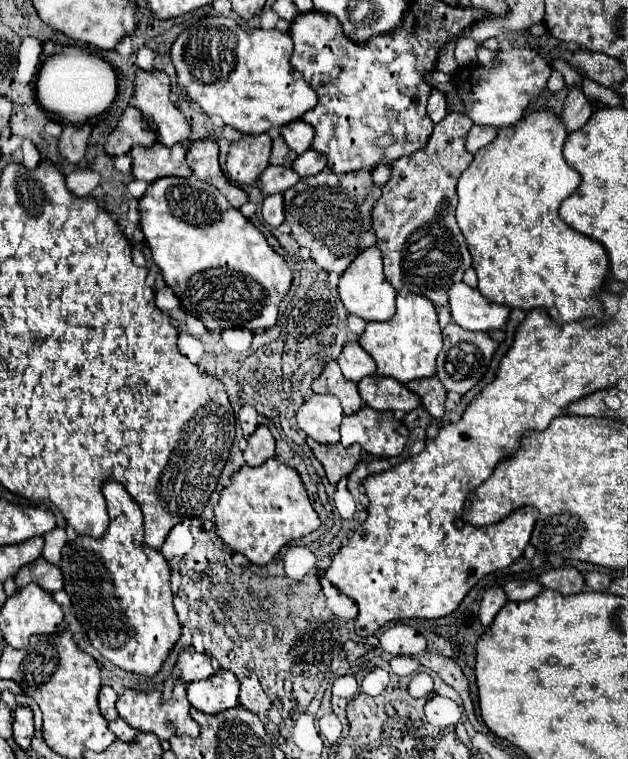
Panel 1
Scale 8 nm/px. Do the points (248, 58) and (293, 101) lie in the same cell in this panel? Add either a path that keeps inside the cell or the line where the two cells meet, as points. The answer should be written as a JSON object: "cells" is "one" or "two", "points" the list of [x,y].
{"cells":"one","points":[[271,71],[291,102]]}

